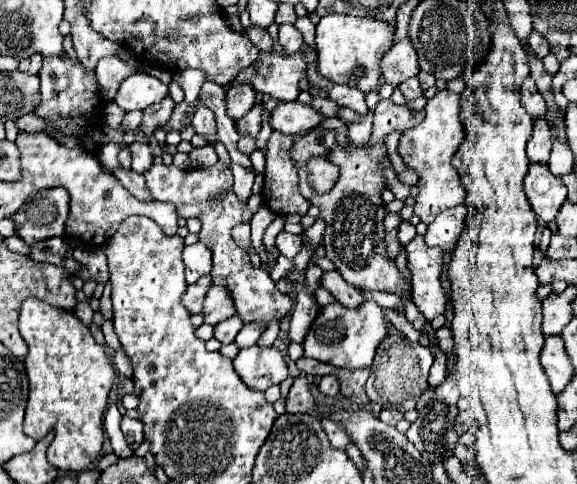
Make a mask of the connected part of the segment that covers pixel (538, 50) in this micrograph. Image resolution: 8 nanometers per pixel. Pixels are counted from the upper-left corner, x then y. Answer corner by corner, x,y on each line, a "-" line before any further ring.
533,30
533,32
529,34
527,42
529,42
531,50
537,54
537,58
543,58
543,56
549,52
549,42
547,42
547,40
537,32
537,30

